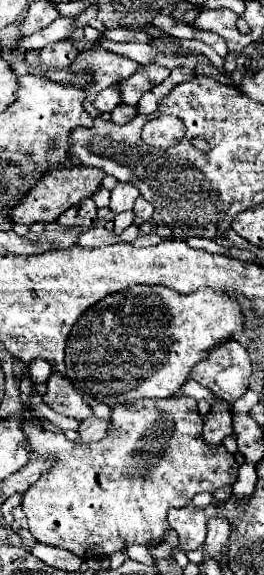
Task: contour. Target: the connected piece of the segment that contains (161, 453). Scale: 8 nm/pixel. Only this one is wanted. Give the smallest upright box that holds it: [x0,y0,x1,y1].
[20,397,238,559]

